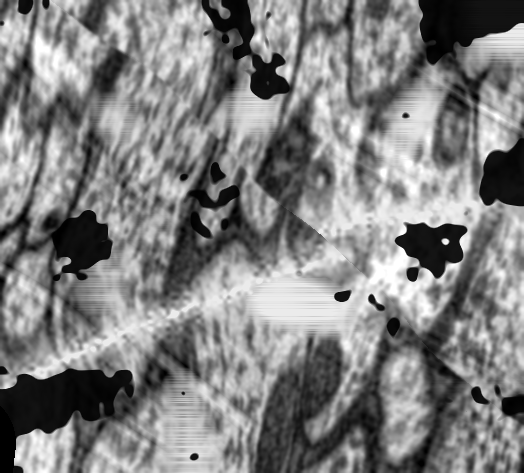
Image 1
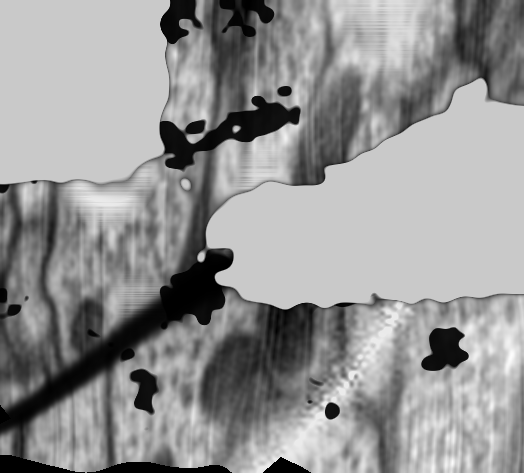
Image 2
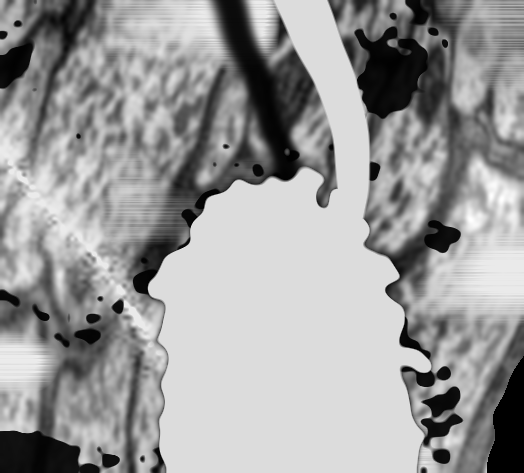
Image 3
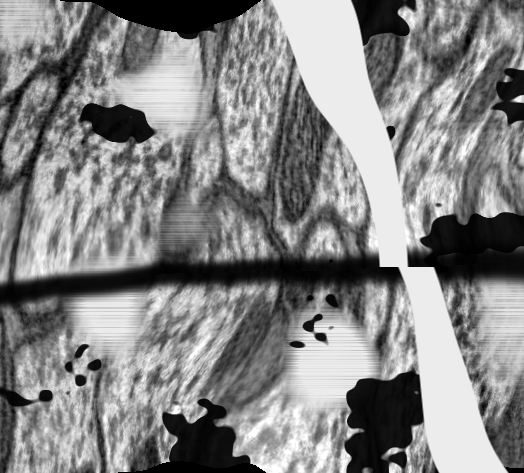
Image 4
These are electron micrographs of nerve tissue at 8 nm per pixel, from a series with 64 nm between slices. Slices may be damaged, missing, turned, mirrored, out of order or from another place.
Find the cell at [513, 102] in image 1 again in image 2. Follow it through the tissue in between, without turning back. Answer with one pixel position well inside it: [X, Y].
[514, 94]

